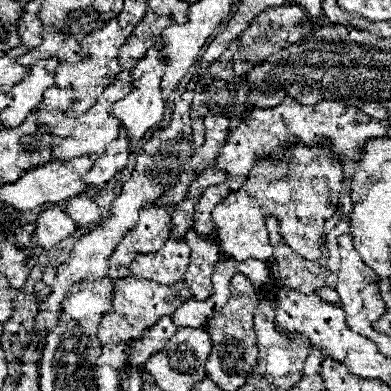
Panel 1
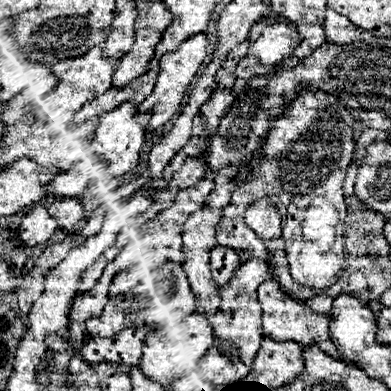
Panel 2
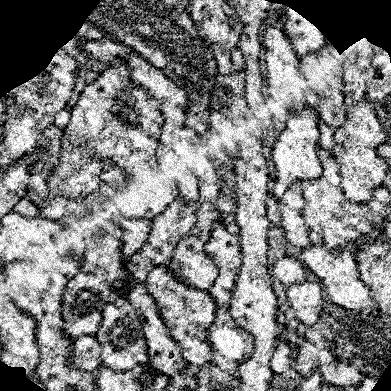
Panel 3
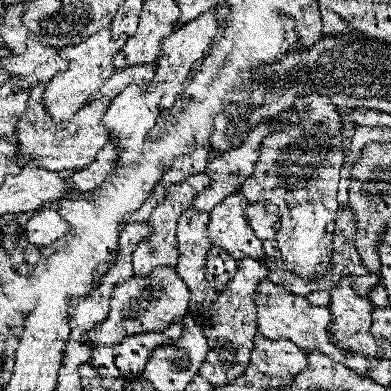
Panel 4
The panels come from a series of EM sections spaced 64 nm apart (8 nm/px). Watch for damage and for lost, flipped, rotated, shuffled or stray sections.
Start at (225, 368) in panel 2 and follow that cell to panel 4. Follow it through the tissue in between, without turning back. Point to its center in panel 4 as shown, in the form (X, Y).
(229, 326)

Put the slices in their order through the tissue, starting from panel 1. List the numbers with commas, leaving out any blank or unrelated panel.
1, 3, 4, 2

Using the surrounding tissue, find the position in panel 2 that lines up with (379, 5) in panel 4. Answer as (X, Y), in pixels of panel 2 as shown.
(385, 7)

